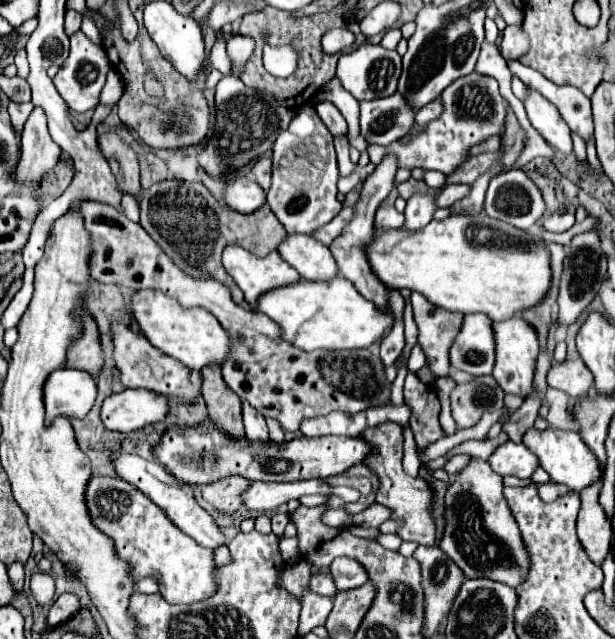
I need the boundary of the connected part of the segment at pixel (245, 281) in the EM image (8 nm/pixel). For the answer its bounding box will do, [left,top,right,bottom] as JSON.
[222,245,300,309]

